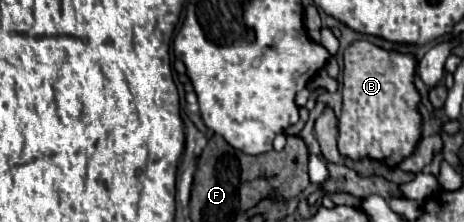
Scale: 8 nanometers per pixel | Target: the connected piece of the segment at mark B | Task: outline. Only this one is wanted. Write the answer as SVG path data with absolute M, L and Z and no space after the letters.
M367 40L353 42L345 50L345 68L343 68L343 110L339 116L339 152L351 158L369 156L373 160L387 162L387 166L397 166L403 158L407 158L415 144L421 138L421 118L417 114L417 104L421 100L419 92L413 84L415 58L411 54L387 52L383 48L373 46Z

